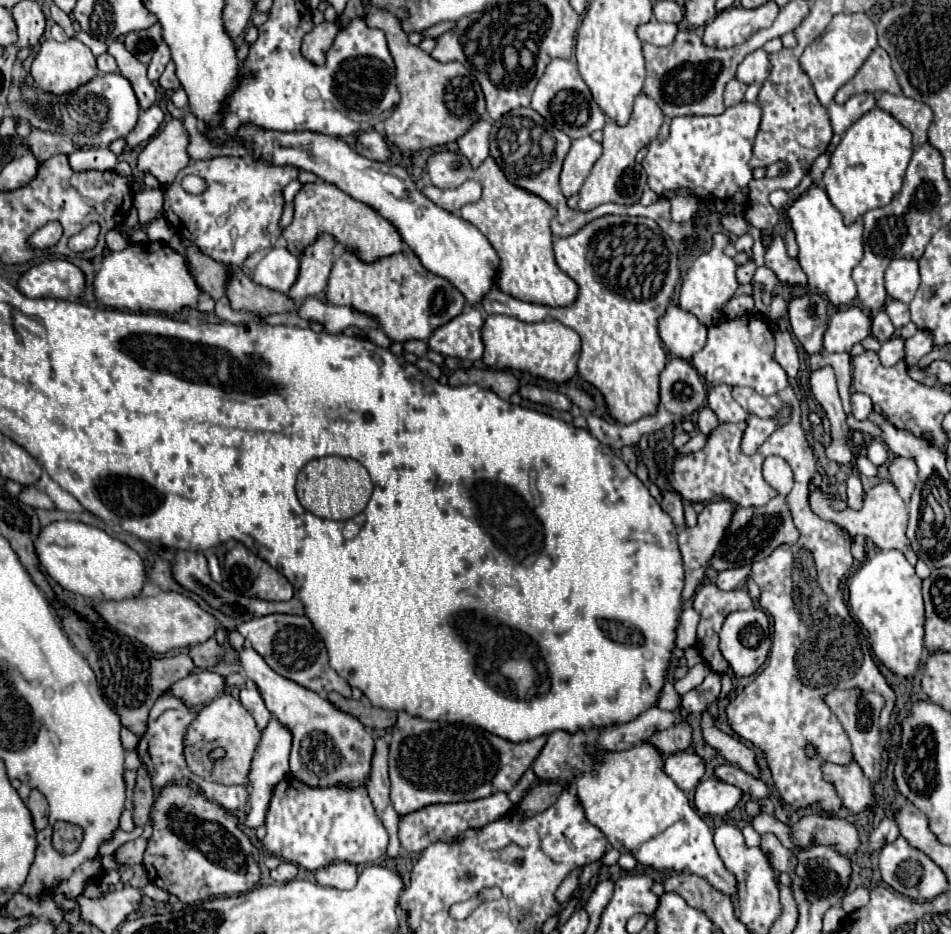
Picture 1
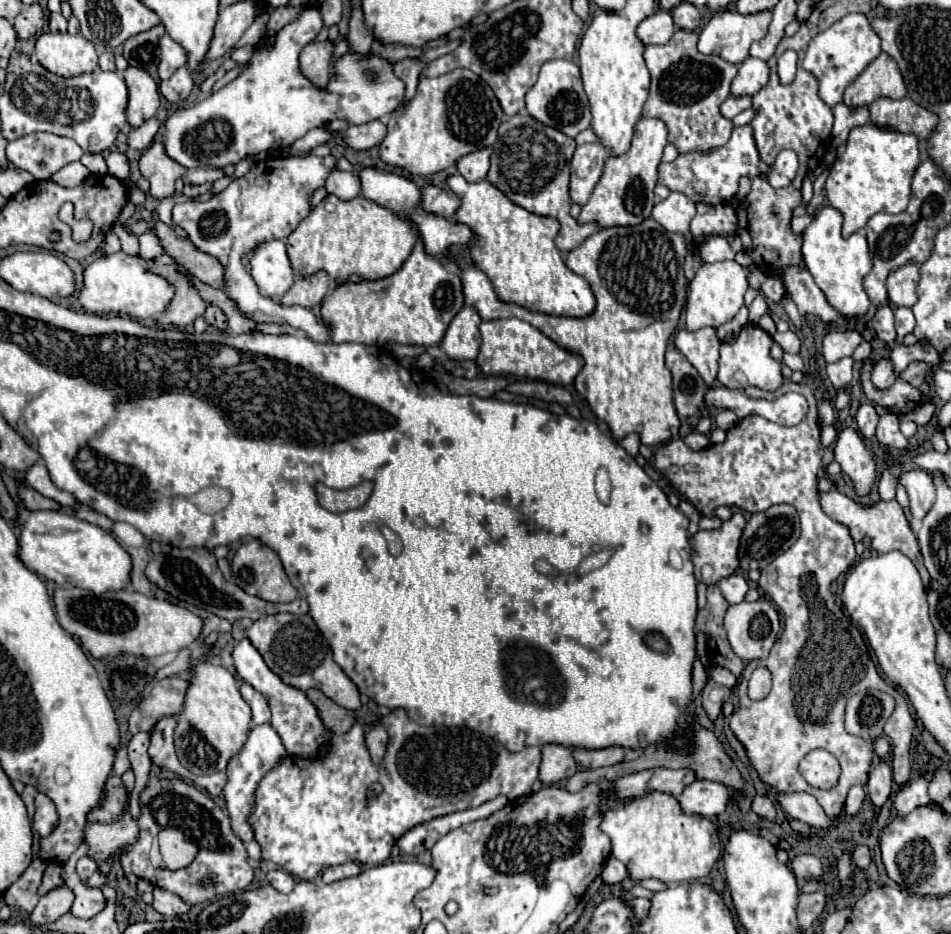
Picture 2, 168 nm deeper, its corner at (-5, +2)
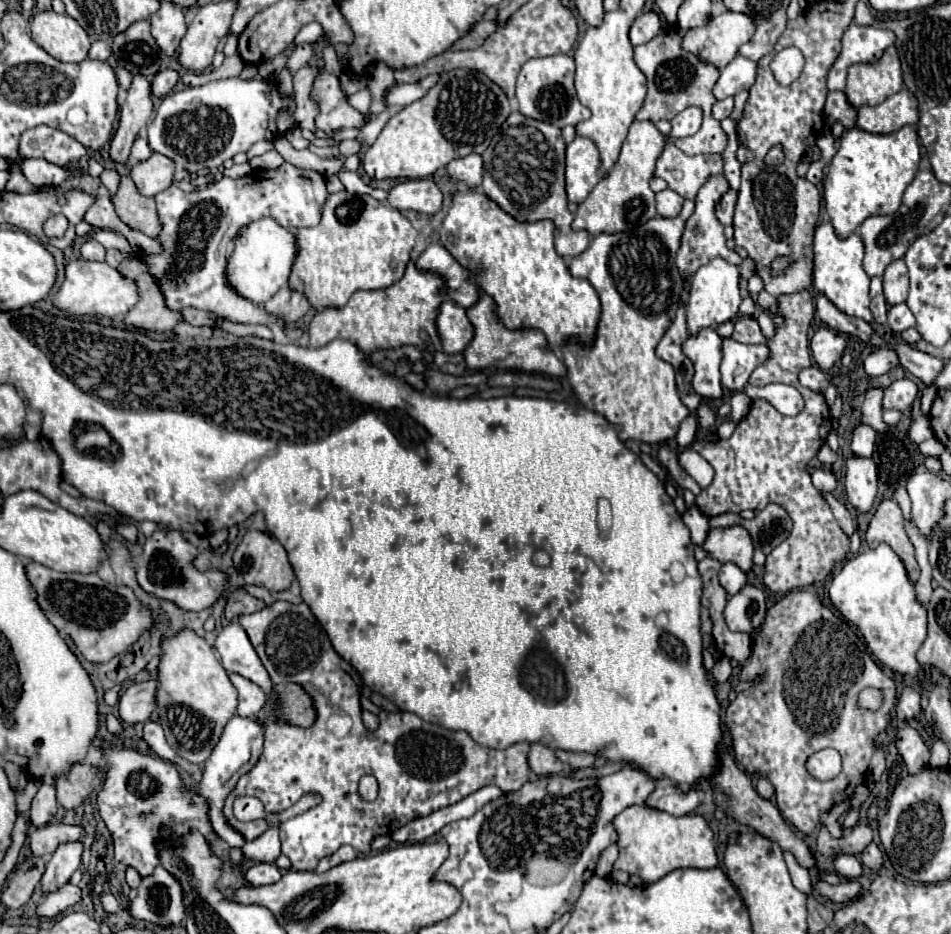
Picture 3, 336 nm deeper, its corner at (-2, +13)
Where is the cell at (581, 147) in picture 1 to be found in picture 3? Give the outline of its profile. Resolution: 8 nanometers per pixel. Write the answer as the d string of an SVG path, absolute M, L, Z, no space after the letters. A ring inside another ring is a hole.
M576 137L566 147L568 201L582 203L600 179L600 151L588 137Z

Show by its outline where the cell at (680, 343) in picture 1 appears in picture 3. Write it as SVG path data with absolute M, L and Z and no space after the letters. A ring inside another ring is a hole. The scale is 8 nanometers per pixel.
M702 329L698 335L688 335L682 343L684 355L694 363L692 387L698 395L706 399L718 399L722 395L720 383L720 359L722 359L722 339L714 329Z

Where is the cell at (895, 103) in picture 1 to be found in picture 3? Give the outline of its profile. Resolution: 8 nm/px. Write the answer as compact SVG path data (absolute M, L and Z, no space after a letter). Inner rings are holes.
M904 87L896 95L878 105L864 105L858 109L856 127L870 133L892 133L904 125L916 125L920 119L918 101Z

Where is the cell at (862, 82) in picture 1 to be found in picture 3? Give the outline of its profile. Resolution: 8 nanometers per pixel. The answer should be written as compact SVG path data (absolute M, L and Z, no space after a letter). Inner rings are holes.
M888 47L878 61L858 63L848 69L846 97L854 107L882 103L882 99L902 89L902 69L896 47Z

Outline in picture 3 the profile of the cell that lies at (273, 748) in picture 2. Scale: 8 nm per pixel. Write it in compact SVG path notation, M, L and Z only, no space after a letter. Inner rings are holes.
M234 715L228 721L228 725L224 727L224 733L222 733L218 745L214 747L210 759L202 767L202 779L200 779L198 793L204 795L206 801L210 803L210 821L212 821L214 831L230 847L242 847L246 843L246 839L238 831L234 831L234 827L230 827L230 823L224 815L224 801L230 795L230 791L236 787L238 779L256 765L256 761L262 755L262 747L264 747L264 723L260 723L256 717Z

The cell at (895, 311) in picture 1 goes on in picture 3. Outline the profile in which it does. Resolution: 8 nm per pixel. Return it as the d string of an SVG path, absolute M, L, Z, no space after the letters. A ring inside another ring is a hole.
M898 303L898 305L892 305L888 309L888 325L890 325L892 331L900 333L900 331L904 331L908 327L914 327L916 319L914 319L914 315L908 309L906 303Z

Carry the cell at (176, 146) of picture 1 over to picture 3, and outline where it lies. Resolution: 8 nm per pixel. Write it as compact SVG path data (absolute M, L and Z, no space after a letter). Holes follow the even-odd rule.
M152 153L146 161L138 161L130 173L138 191L146 197L154 197L172 185L174 177L174 161L166 155Z

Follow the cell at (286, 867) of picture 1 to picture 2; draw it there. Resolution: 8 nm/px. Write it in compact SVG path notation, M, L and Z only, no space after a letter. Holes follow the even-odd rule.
M269 870L269 872L267 872L267 882L269 882L275 890L279 890L279 892L283 892L283 894L291 892L293 886L295 886L295 878L293 878L289 872L285 872L285 870Z

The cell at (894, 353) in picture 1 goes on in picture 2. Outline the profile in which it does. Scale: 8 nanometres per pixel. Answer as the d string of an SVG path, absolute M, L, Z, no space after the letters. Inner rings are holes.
M883 358L877 362L877 366L871 372L871 382L873 386L877 386L877 390L889 390L889 386L893 386L893 382L897 380L897 374L891 368L889 358Z

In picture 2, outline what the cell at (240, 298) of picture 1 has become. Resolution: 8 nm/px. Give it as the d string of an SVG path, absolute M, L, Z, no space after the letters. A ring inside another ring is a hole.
M161 220L153 222L151 230L161 240L165 254L169 254L177 264L185 266L193 276L197 276L205 284L211 284L215 288L223 286L223 266L217 262L217 258L199 252L189 242L189 238L179 238L173 226L163 224Z

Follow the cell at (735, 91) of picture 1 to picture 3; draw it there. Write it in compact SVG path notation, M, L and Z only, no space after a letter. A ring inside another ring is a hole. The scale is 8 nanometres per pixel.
M726 97L726 99L722 99L722 101L716 101L716 103L714 103L714 109L712 109L714 119L718 119L718 121L726 119L726 117L732 113L732 107L734 107L734 99L732 99L732 97Z

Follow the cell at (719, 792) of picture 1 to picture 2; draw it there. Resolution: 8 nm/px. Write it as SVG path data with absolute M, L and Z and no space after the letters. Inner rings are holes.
M695 780L679 794L677 800L683 814L711 818L725 810L729 798L731 798L731 792L727 786L717 782L707 782L707 780Z

